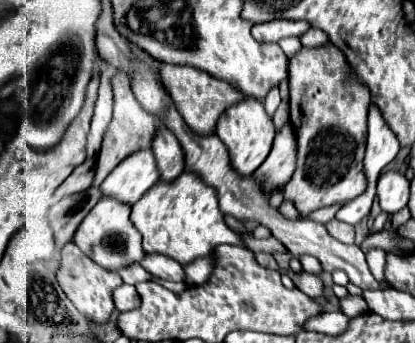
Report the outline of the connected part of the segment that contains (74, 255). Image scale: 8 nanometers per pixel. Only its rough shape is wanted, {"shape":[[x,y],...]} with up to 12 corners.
{"shape":[[62,248],[58,284],[76,310],[106,324],[116,310],[118,272]]}

